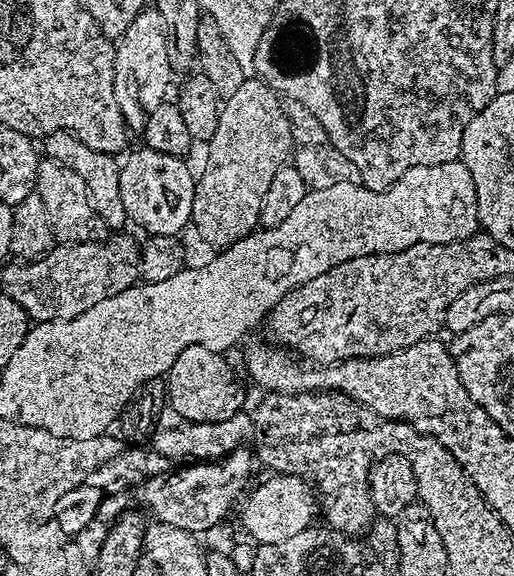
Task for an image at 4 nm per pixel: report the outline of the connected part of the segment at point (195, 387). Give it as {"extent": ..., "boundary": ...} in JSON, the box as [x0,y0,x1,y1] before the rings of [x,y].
{"extent":[166,345,244,422],"boundary":[[[191,345],[182,351],[166,377],[166,397],[169,406],[183,418],[196,422],[233,420],[244,403],[240,383],[221,353],[208,347]]]}

